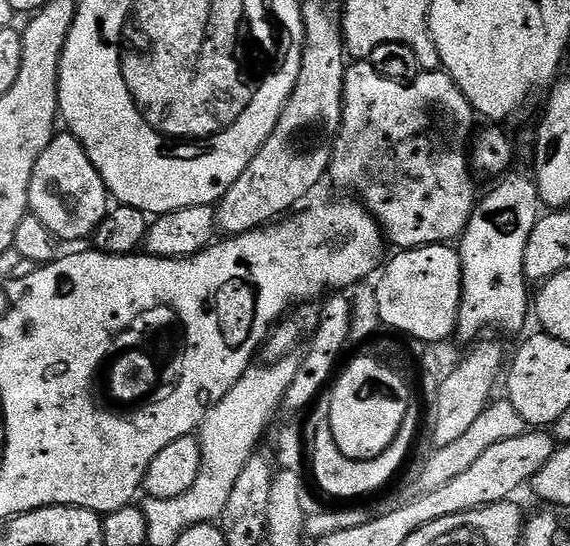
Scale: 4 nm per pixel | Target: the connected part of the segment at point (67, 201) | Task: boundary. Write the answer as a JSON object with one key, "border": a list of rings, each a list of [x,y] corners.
{"border":[[[69,131],[55,132],[54,138],[40,151],[28,187],[29,212],[59,242],[82,241],[93,238],[96,227],[112,208],[112,198],[102,176],[96,171],[84,147]]]}

